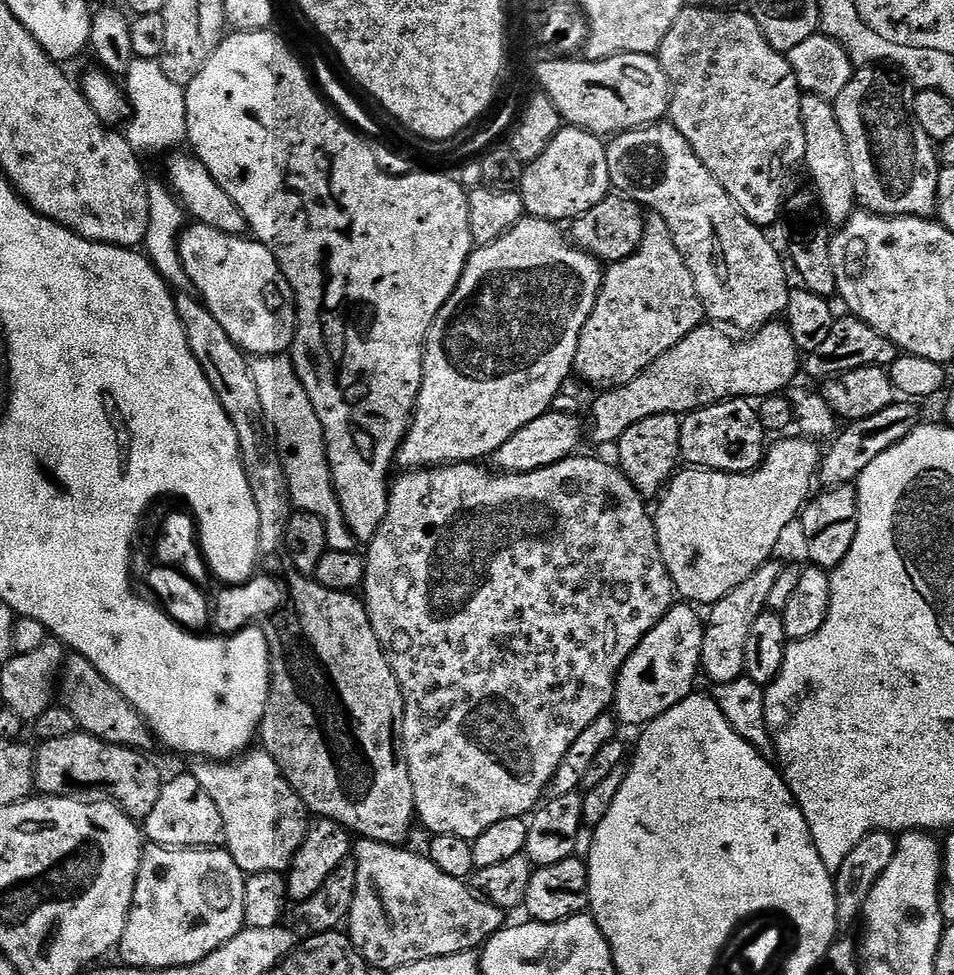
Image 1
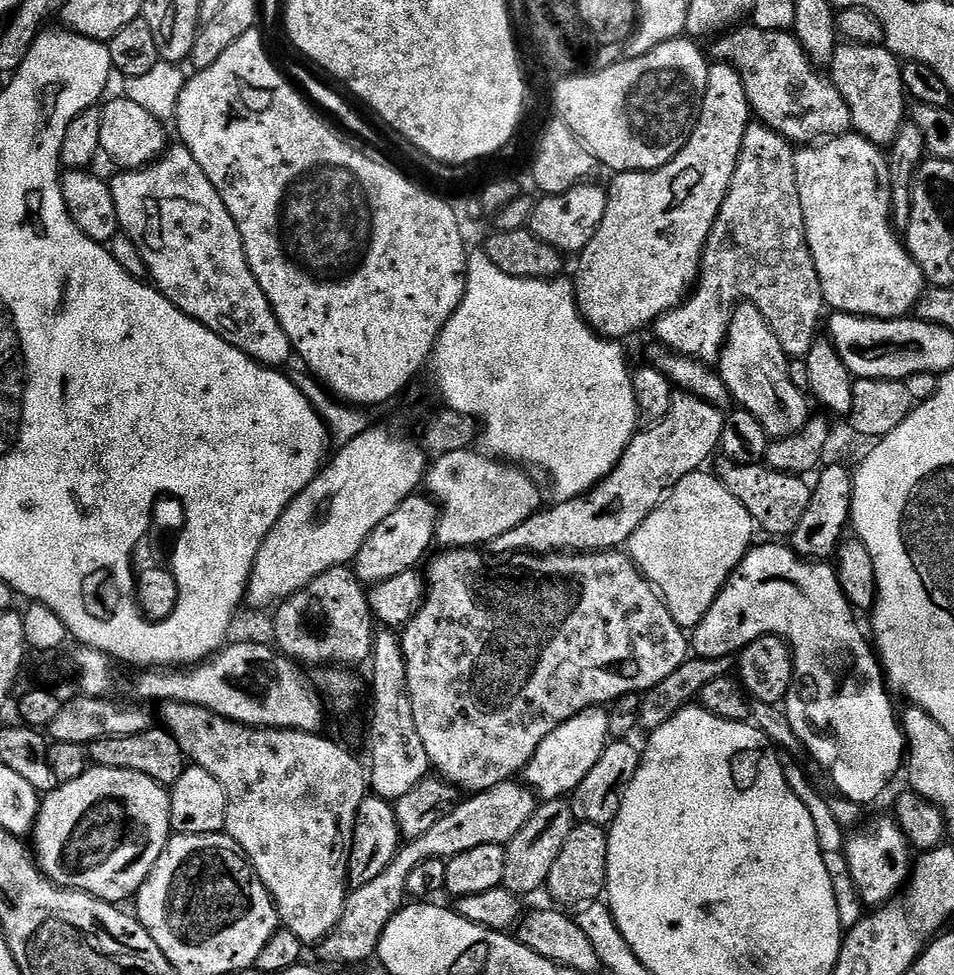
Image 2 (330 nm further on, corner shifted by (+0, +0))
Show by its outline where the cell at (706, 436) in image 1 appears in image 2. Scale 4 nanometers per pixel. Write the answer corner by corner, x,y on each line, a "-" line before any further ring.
721,459
718,475
720,481
726,486
742,506
752,515
753,521
760,524
769,532
772,538
791,537
793,530
802,522
802,514
806,514
806,506
810,506
810,494
812,493
807,479
792,476
788,472
779,472
769,468
767,463
736,464
734,461

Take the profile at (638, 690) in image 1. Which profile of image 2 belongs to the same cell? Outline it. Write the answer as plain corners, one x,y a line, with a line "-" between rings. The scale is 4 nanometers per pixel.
603,707
587,708
574,718
562,722
554,734
542,742
522,771
522,780
541,801
567,797
579,786
582,778
594,770
594,762
602,758
604,745
609,743
608,714

